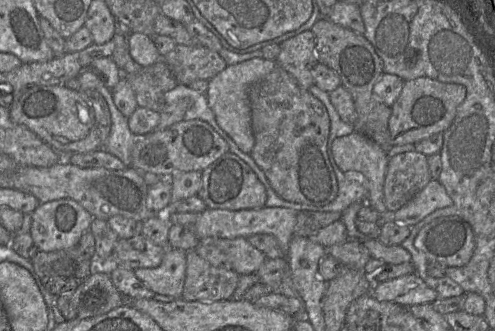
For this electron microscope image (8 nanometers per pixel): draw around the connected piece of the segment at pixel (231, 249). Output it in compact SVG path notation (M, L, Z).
M244 237L203 239L201 243L214 244L226 253L232 263L232 269L239 275L255 274L267 259L263 252L252 246Z

